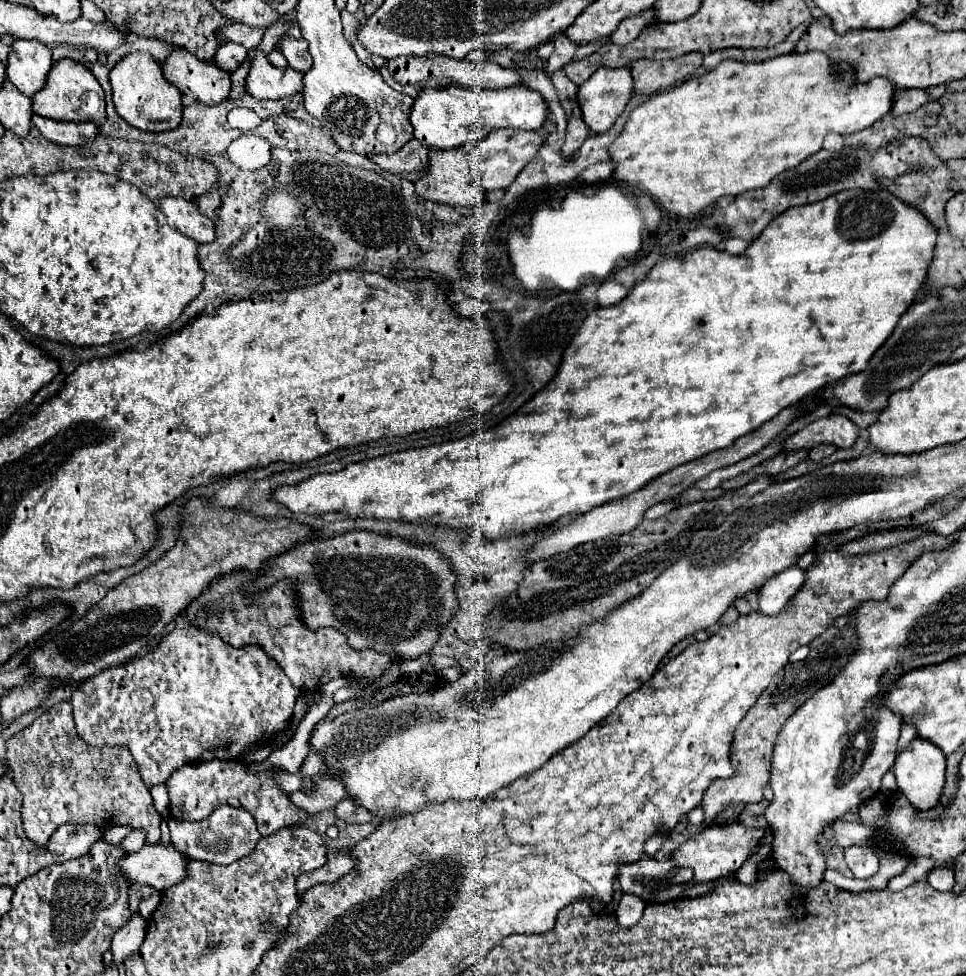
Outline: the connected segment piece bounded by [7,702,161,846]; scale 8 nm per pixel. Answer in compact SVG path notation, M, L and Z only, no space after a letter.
M61 702L59 706L49 708L41 714L31 726L17 732L11 740L7 740L7 762L13 772L13 782L17 790L23 794L23 826L25 836L37 844L45 846L51 834L67 822L81 822L81 824L95 824L99 828L111 828L115 824L129 824L131 828L147 830L147 842L159 842L159 824L161 814L153 806L153 798L149 788L143 784L135 760L123 748L95 748L87 746L75 730L73 708L69 702Z

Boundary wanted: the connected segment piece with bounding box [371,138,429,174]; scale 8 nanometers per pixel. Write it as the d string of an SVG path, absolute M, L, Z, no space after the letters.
M411 140L403 150L393 154L373 154L371 160L387 172L399 174L399 172L419 172L429 166L429 150L419 142Z

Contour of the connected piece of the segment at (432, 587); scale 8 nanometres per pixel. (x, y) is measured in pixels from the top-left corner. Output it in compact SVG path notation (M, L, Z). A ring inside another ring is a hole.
M353 530L353 532L345 532L345 534L339 534L339 536L333 536L333 538L321 538L321 540L313 540L313 542L303 542L297 548L293 548L291 552L281 554L279 558L275 558L273 562L269 562L269 566L265 568L265 576L257 584L247 586L247 588L251 592L255 592L259 588L271 586L279 578L291 578L297 584L297 588L299 588L299 606L301 606L303 618L305 618L305 622L307 622L307 626L311 630L317 630L321 626L333 626L337 630L343 630L343 634L347 634L347 638L349 638L351 646L355 646L355 650L375 648L379 652L397 652L401 658L417 658L417 656L421 656L421 654L425 654L425 652L431 650L431 646L435 644L441 628L451 620L453 612L457 610L457 598L453 594L455 576L449 570L449 564L443 558L439 558L435 550L423 548L423 546L413 546L413 544L403 542L403 540L397 540L397 538L383 538L383 536L375 534L375 532L359 532L359 530Z

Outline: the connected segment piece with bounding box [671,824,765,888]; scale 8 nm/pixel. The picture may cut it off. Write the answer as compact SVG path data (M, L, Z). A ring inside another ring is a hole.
M731 824L731 826L709 826L705 830L701 830L699 834L691 836L689 840L685 840L673 854L671 860L675 862L675 870L683 870L689 868L693 870L693 878L691 882L681 884L683 888L691 888L695 884L703 884L707 880L717 880L721 876L727 876L729 872L737 872L741 868L741 864L749 858L749 854L755 850L755 846L763 840L765 830L761 828L747 828L743 824Z

